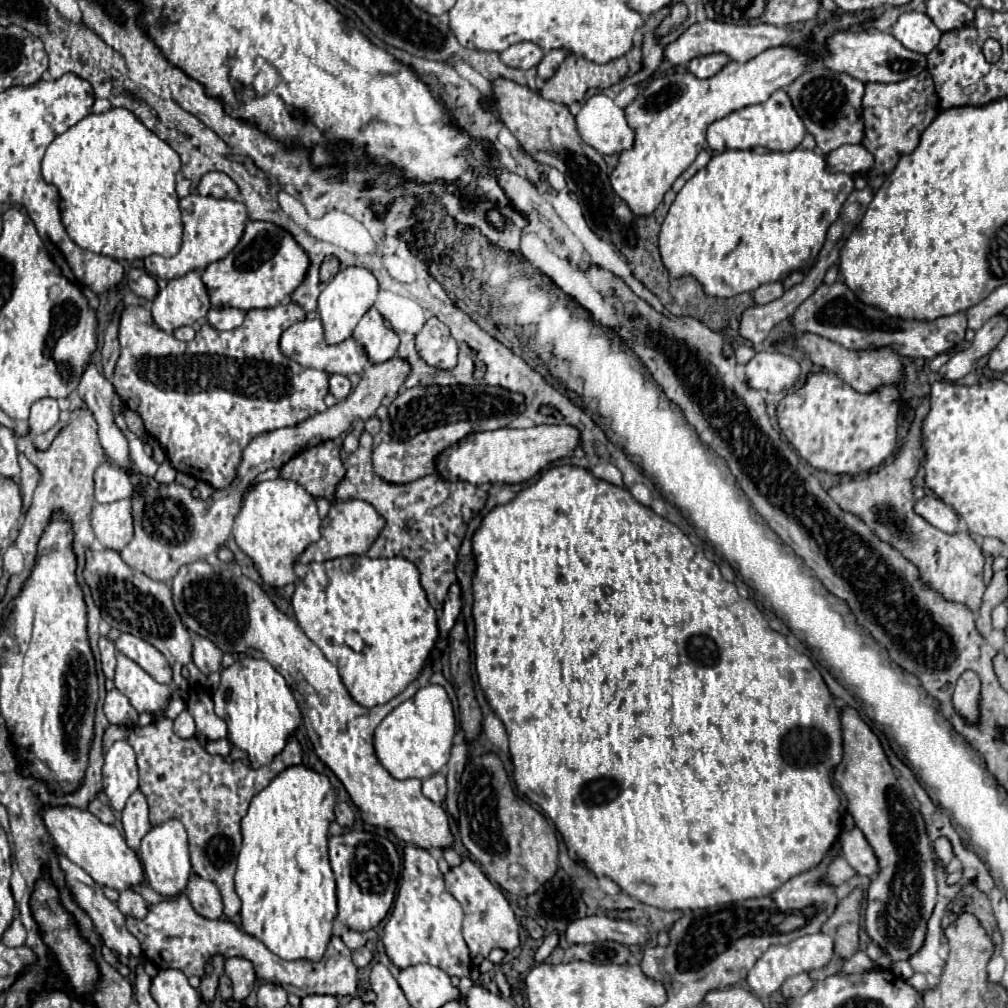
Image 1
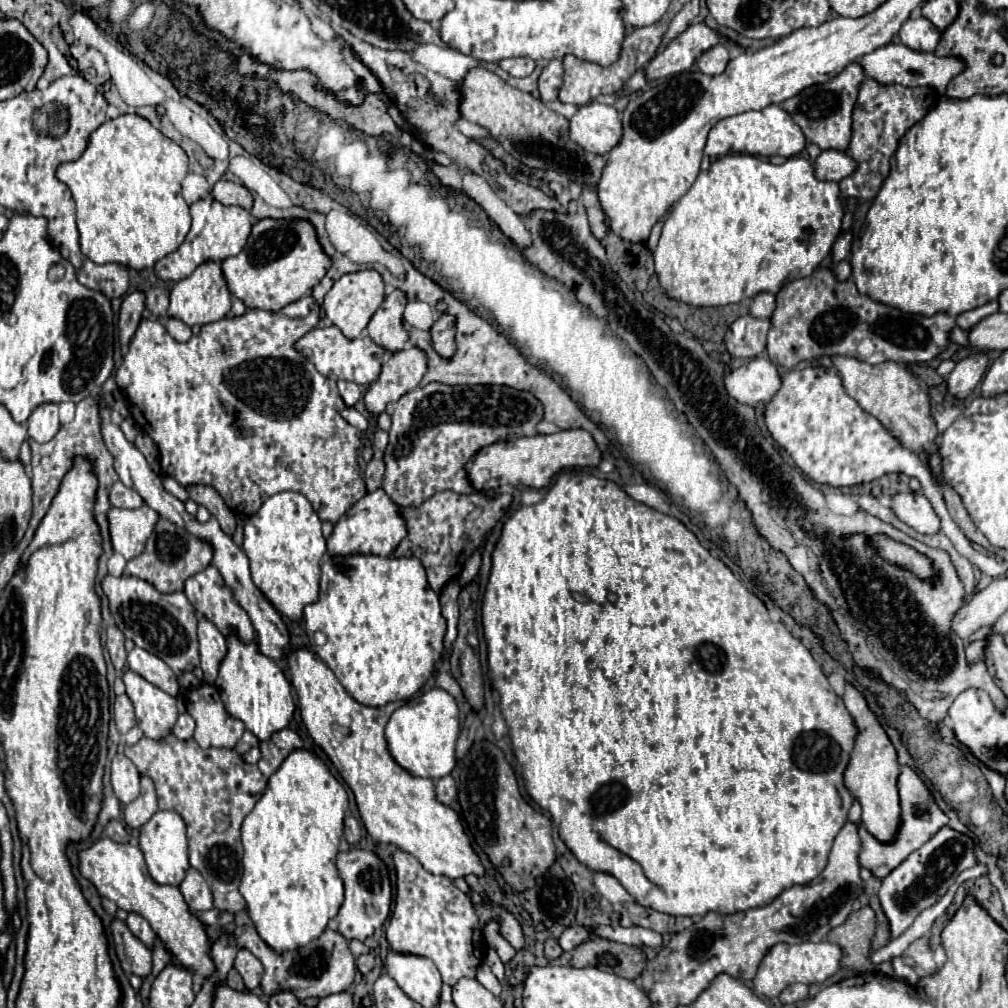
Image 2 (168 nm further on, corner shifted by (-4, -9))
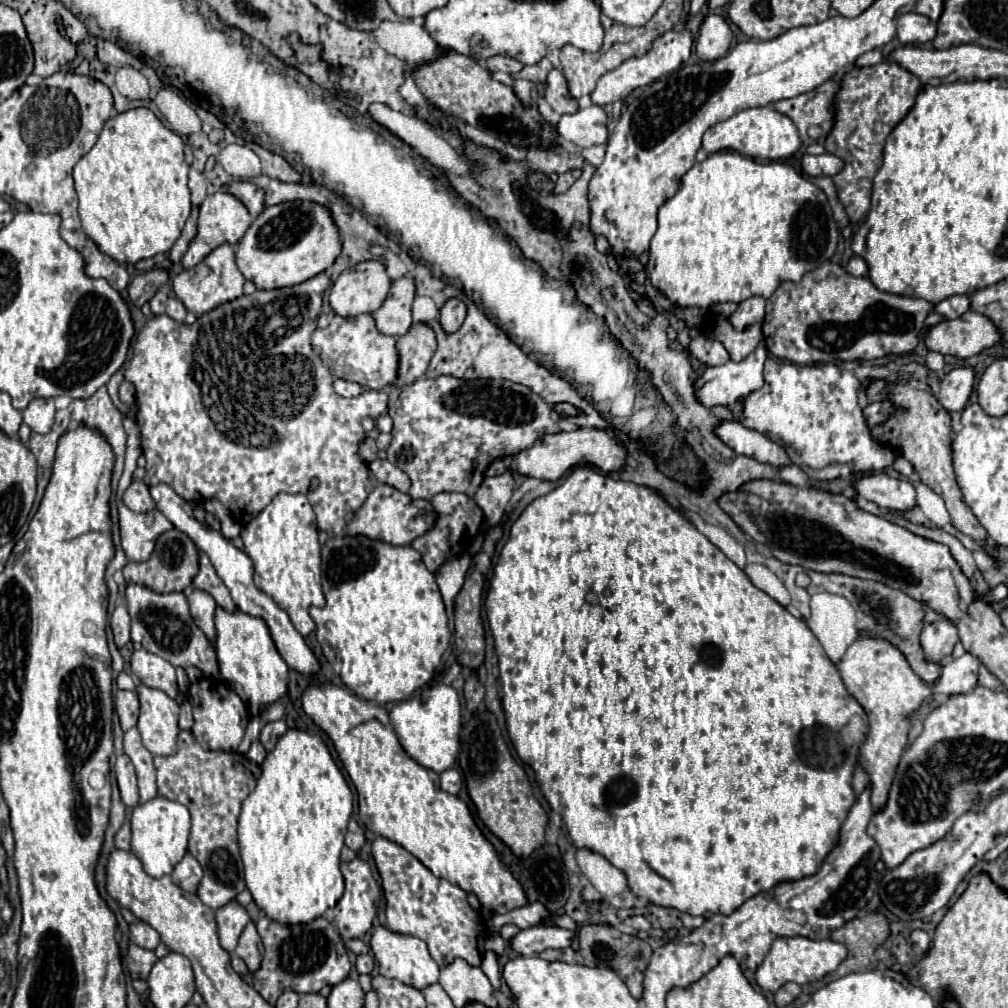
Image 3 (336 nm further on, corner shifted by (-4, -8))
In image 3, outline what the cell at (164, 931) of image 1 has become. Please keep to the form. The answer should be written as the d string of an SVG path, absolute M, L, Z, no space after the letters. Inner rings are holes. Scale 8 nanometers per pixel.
M262 917L256 921L256 929L264 943L264 959L260 969L254 973L254 989L270 1005L276 1003L284 989L292 989L296 993L318 993L326 985L338 985L350 973L350 961L340 933L334 923L328 923L322 917L308 927L284 927Z

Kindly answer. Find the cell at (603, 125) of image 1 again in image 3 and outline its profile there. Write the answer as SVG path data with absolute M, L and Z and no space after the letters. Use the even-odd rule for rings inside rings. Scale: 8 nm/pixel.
M592 105L588 109L578 109L576 113L562 115L556 125L558 135L564 141L576 143L580 147L594 147L608 141L608 115L604 107Z

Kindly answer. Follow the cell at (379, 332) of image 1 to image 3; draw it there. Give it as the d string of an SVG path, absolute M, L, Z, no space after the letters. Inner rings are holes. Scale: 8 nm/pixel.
M402 277L392 283L392 289L384 301L384 305L374 311L376 327L382 335L390 337L402 337L412 327L412 299L414 299L414 281L408 277Z

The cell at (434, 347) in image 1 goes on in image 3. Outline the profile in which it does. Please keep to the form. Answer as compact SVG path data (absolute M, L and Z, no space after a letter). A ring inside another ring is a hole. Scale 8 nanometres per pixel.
M448 299L440 309L440 325L444 333L456 333L466 317L466 305L460 299Z

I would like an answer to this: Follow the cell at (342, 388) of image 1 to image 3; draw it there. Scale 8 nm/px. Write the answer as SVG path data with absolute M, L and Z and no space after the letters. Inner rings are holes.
M336 379L334 381L334 391L342 397L358 397L362 393L362 387L358 383L352 381L344 381L344 379Z

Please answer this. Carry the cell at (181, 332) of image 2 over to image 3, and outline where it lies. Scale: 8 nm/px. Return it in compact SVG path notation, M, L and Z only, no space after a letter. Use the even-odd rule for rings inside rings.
M170 297L168 299L168 305L166 305L166 315L172 317L174 321L178 321L178 323L184 323L188 311L186 311L186 307L176 297Z

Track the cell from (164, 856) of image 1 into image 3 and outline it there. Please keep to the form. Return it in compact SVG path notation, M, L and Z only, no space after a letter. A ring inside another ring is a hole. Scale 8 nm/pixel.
M150 799L134 807L132 813L132 853L140 857L144 871L152 877L164 877L174 871L174 865L186 855L190 835L190 813L184 805L168 799Z

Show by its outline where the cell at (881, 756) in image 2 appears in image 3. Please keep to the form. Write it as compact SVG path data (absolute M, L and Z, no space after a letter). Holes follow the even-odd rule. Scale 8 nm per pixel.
M860 635L856 643L852 643L844 655L844 659L838 663L840 677L848 689L848 693L862 705L862 709L868 715L868 737L864 745L860 747L858 765L868 773L870 777L870 799L874 813L882 811L888 801L888 791L898 767L898 761L908 745L908 721L906 717L922 705L926 697L932 695L930 687L924 685L914 671L908 667L904 655L896 651L890 643L884 643L884 639L872 639L866 635Z

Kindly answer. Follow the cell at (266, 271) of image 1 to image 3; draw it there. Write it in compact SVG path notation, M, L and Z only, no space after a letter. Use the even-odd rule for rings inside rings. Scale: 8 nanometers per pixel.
M288 201L266 207L264 213L252 221L246 235L236 245L236 265L256 289L272 291L300 285L328 271L340 255L340 249L336 225L324 207L308 201Z

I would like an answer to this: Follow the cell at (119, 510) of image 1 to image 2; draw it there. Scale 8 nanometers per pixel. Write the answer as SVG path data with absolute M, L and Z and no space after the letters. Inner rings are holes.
M146 504L136 510L112 508L108 512L108 520L114 550L122 554L126 560L140 556L158 518L158 512Z

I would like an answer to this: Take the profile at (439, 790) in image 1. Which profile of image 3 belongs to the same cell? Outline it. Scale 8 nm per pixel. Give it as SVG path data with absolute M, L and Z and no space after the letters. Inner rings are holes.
M448 769L444 773L440 773L440 785L446 793L452 793L452 795L458 795L460 787L462 787L462 781L460 781L460 773L456 769Z

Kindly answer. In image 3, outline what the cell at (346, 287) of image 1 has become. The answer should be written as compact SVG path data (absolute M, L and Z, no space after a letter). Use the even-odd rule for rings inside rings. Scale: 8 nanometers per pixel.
M380 261L358 263L338 275L330 291L330 307L340 317L374 313L390 291L390 279Z

